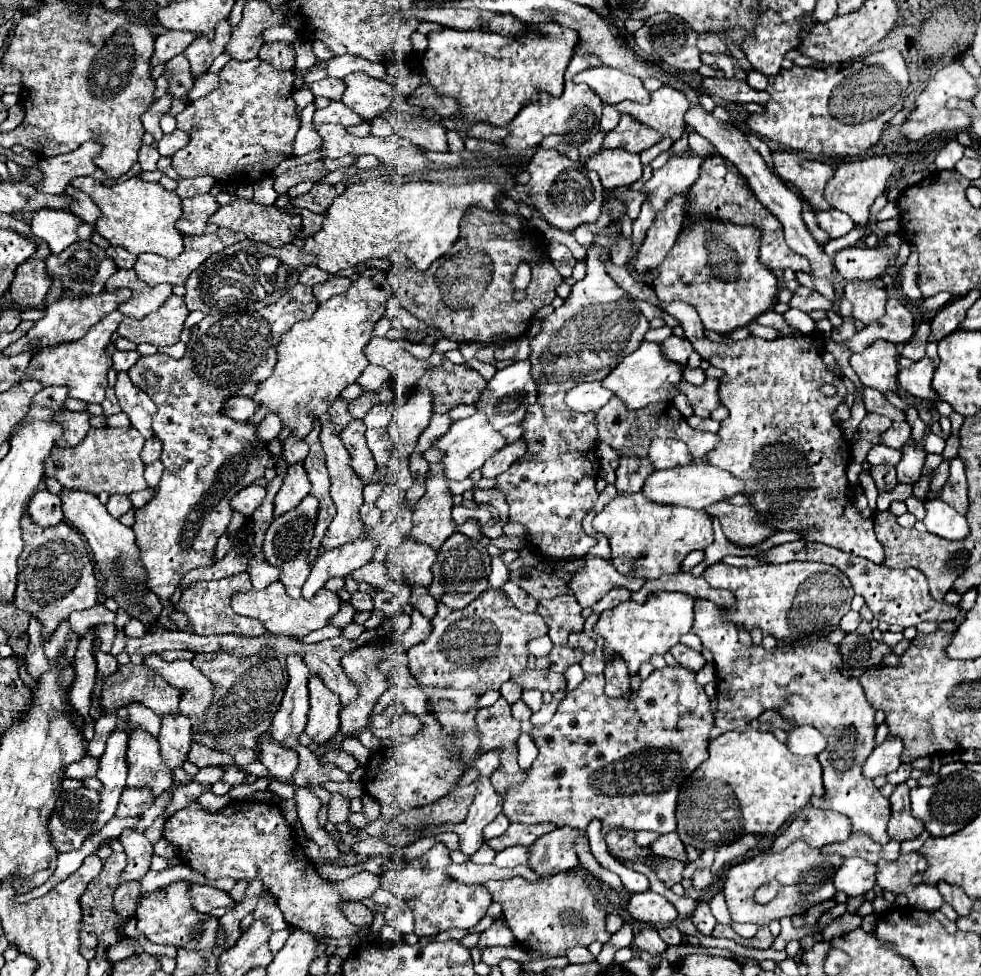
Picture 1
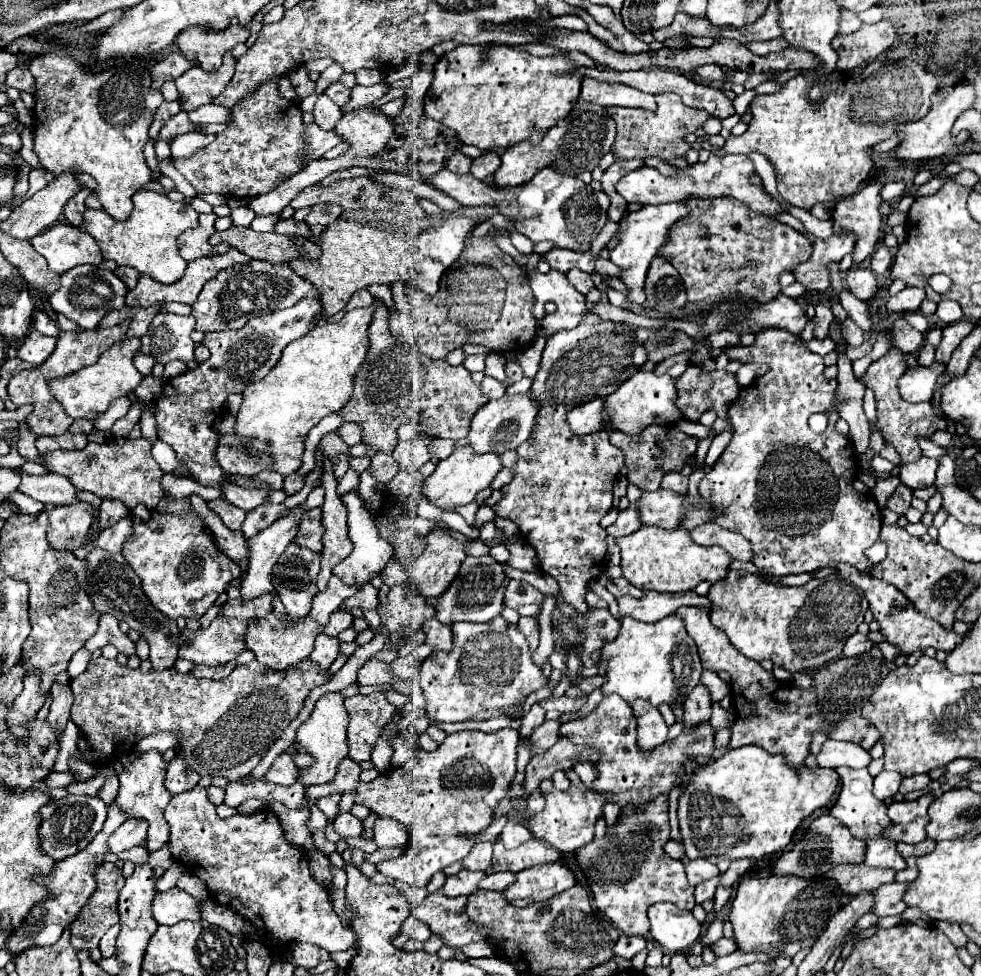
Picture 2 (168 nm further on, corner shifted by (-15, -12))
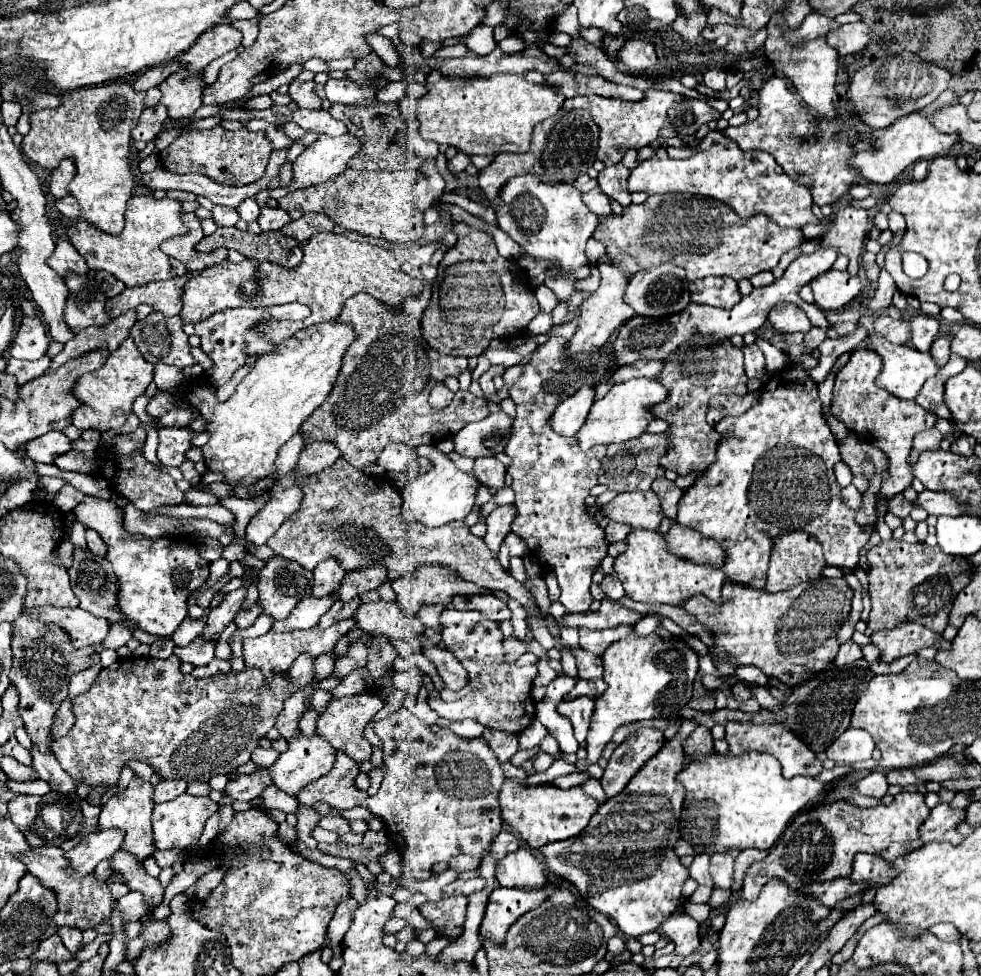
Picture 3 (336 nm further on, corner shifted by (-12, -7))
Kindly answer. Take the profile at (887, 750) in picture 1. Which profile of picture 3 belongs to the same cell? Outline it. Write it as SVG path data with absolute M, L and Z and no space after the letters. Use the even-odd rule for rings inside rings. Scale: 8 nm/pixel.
M872 770L870 774L866 774L862 780L854 782L852 786L856 786L856 788L860 790L860 794L864 794L864 796L882 798L882 796L888 792L886 772L884 772L884 770Z

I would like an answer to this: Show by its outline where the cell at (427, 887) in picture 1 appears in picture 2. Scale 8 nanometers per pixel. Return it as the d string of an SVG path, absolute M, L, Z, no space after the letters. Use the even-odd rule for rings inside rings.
M441 891L425 897L421 905L413 909L413 913L429 925L429 929L443 937L445 945L449 947L463 947L473 941L481 941L483 935L479 933L479 927L473 925L467 919L465 913L467 897L443 897Z

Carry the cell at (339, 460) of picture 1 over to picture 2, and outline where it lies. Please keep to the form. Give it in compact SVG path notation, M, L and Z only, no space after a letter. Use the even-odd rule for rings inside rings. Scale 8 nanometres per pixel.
M345 493L341 499L343 499L347 511L349 511L349 537L351 537L355 549L353 549L353 553L351 553L345 561L339 563L339 567L335 567L333 573L335 573L339 579L343 579L343 583L363 587L365 583L369 583L375 575L379 575L379 573L387 567L387 563L389 563L391 557L393 557L393 547L391 547L385 539L379 537L379 531L377 531L377 527L375 527L375 523L373 523L373 517L371 517L369 511L363 507L359 495L355 495L355 493L353 493L353 495L351 495L351 493Z

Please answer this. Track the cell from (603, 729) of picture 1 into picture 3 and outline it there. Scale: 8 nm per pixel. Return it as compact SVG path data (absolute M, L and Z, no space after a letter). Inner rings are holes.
M506 780L500 790L500 810L502 810L502 820L520 834L522 840L526 840L532 848L540 848L550 842L558 840L568 840L576 834L580 834L591 817L596 813L599 803L588 798L579 787L572 787L570 790L560 790L554 788L552 784L546 786L532 786L532 788L520 788L512 786L512 780Z

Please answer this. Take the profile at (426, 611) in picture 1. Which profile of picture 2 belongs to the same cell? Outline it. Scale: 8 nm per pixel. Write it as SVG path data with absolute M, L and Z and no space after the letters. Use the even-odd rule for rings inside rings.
M429 619L425 625L423 625L423 631L427 635L425 643L429 643L435 651L451 651L451 627L439 623L437 619Z

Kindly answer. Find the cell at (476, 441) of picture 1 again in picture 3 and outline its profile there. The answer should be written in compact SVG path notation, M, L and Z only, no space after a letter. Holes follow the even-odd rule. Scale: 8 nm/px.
M434 444L418 446L418 454L426 456L434 464L434 470L424 472L418 478L409 480L402 490L401 497L404 498L402 514L404 514L404 520L408 524L420 522L420 524L430 526L430 528L448 524L452 520L464 520L470 514L474 498L476 498L476 492L480 488L478 478L474 478L474 474L458 470L456 462L450 460L448 454L440 452Z

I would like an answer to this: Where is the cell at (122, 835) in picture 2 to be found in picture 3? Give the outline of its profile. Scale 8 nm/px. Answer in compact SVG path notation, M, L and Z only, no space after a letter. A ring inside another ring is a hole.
M108 828L100 834L90 834L76 848L68 850L68 858L72 858L72 868L78 874L90 874L102 860L110 858L124 844L124 830Z

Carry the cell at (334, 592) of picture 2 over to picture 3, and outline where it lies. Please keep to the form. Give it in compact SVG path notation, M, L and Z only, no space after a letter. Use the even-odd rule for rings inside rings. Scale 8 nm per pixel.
M328 594L324 598L316 598L316 596L306 596L302 598L296 608L292 610L292 614L286 620L274 622L274 630L278 632L292 632L292 630L304 630L304 628L314 628L320 620L322 614L328 612L328 608L336 602L338 594Z

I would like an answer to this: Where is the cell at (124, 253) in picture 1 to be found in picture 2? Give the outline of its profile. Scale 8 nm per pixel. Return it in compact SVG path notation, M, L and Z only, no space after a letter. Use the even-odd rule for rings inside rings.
M117 267L113 273L127 285L127 289L133 289L137 285L137 281L139 281L137 271L133 271L131 267Z

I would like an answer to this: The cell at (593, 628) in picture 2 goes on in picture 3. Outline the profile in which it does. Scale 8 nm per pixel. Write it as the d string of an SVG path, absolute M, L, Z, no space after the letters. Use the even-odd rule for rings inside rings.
M622 626L606 628L606 630L580 628L580 646L582 646L586 652L592 652L592 654L596 654L596 656L602 656L612 642L620 640L618 634L616 634L620 628L622 628Z

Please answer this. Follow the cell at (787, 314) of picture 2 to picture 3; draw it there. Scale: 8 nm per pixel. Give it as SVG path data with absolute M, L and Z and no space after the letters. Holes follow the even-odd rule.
M780 302L772 308L772 312L768 314L770 324L774 324L778 330L784 332L808 332L812 328L808 316L804 314L802 308L798 308L796 304L788 304L788 302Z

